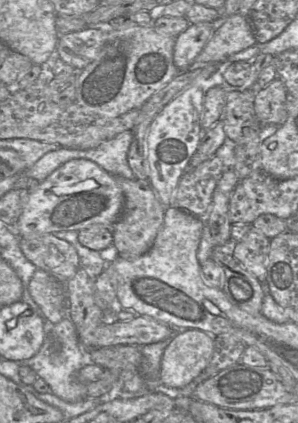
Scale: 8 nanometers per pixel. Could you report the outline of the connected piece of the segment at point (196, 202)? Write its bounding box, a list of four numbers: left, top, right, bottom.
[171,138,234,217]

